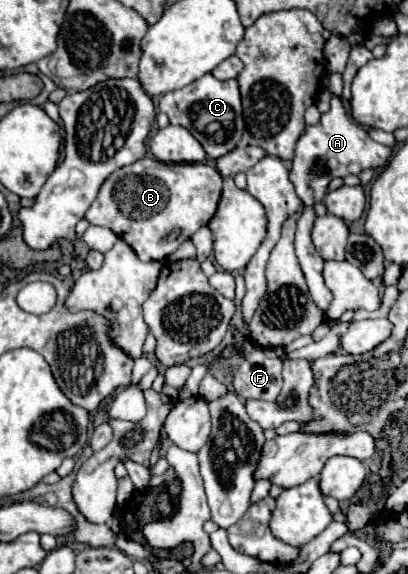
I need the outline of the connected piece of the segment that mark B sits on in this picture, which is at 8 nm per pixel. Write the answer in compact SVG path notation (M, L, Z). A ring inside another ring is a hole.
M144 157L107 177L85 219L91 225L115 231L133 247L141 261L161 261L175 253L199 227L209 223L217 211L219 197L221 175L215 167L205 163L161 163ZM175 227L181 229L181 235L175 241L163 241Z

